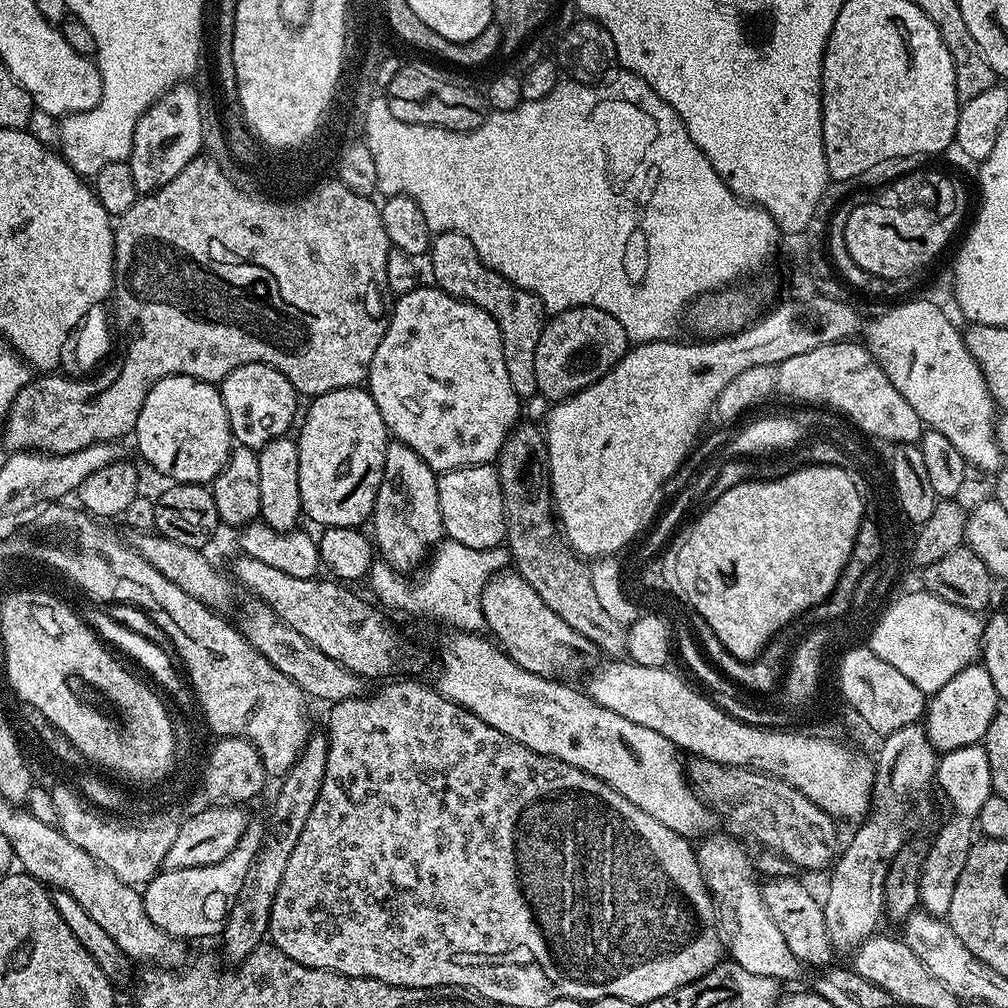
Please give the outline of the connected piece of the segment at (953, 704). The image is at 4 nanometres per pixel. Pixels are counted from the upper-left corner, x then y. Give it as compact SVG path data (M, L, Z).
M973 662L950 678L950 682L946 682L946 686L938 689L927 701L926 727L930 742L940 754L981 743L986 726L990 726L997 711L998 697L994 682L990 682L990 674L986 674L983 663Z

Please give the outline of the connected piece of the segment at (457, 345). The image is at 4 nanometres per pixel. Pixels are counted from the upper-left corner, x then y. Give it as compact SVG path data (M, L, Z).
M417 286L414 290L403 293L396 305L391 305L390 315L386 320L384 337L378 342L378 350L374 350L374 358L368 367L368 379L366 391L372 395L378 410L382 414L382 422L386 422L389 433L399 443L410 446L422 462L426 462L433 472L439 474L449 472L455 468L470 468L474 464L492 464L499 457L502 446L506 442L508 433L516 427L520 416L521 397L516 395L514 386L510 386L510 374L506 374L506 358L502 350L502 334L498 330L498 322L486 310L482 310L473 304L467 304L465 300L454 298L435 286Z

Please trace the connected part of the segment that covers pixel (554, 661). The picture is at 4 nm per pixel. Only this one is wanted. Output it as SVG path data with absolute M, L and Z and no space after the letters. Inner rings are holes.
M515 571L497 572L482 590L480 605L487 631L518 666L549 678L564 678L593 667L592 659L598 656L598 649L578 634L578 630L566 626L566 622L538 598L534 587Z

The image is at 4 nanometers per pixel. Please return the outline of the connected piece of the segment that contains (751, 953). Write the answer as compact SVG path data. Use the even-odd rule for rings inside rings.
M708 834L699 841L696 861L716 906L722 944L727 955L728 952L732 955L729 956L731 963L742 966L742 970L750 970L750 974L776 972L776 980L781 982L794 979L802 969L802 964L791 954L781 931L770 918L766 903L763 902L761 881L756 881L756 868L747 850L739 844L739 839L720 835Z

